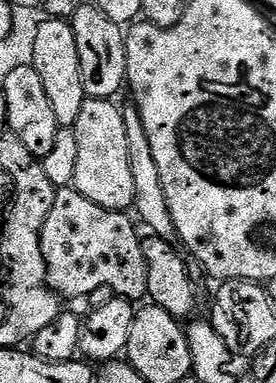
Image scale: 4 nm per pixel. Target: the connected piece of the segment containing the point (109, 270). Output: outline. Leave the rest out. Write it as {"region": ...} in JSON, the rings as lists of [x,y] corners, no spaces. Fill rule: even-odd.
{"region":[[[74,186],[58,188],[53,209],[49,209],[49,217],[45,217],[45,225],[41,229],[41,253],[47,262],[48,287],[64,300],[82,300],[89,293],[93,293],[93,289],[102,287],[111,288],[116,296],[125,299],[142,300],[147,290],[147,266],[143,239],[138,230],[140,228],[130,214],[101,209],[101,205],[93,205],[93,201],[75,190]]]}

